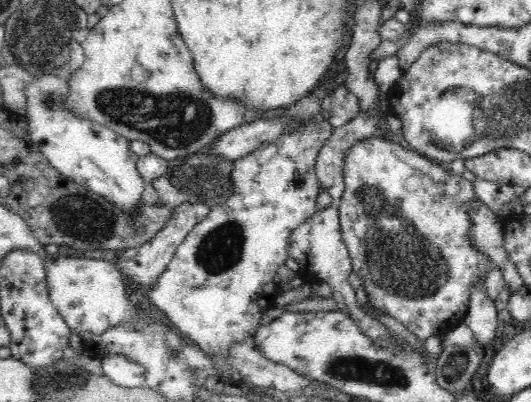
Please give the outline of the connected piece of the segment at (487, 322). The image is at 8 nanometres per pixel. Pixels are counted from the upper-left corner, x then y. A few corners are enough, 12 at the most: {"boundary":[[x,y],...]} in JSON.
{"boundary":[[485,281],[470,291],[465,324],[473,342],[494,340],[498,311]]}

